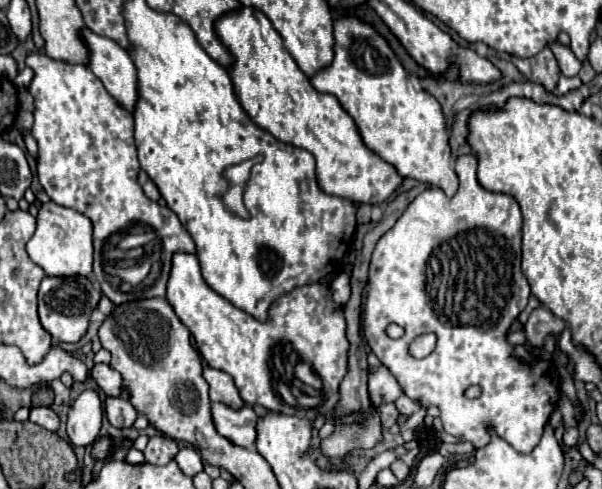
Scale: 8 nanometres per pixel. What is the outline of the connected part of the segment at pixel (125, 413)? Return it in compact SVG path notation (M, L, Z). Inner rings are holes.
M106 396L104 408L106 408L106 416L108 416L110 424L116 428L130 428L138 416L134 412L132 404L128 400L124 400L122 396Z

